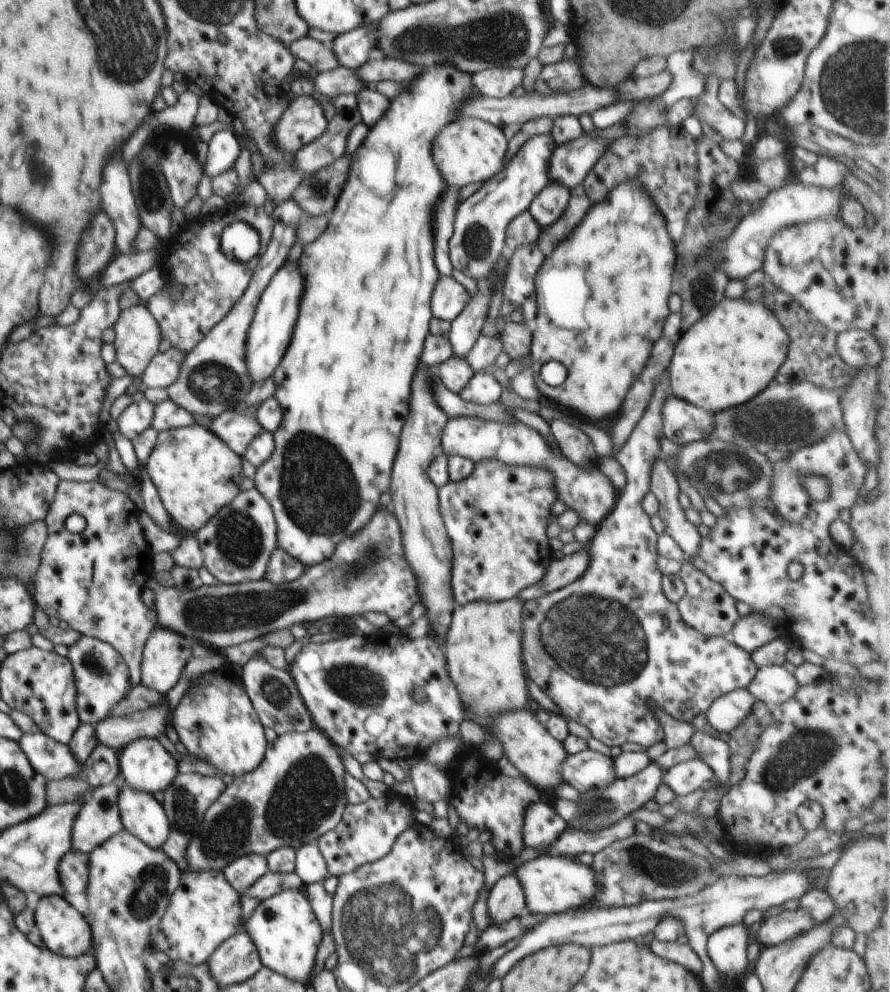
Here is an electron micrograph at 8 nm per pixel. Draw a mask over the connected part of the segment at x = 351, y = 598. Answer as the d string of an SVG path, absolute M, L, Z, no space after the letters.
M378 510L376 514L374 514L374 518L370 520L370 524L364 528L364 530L360 530L358 534L354 534L352 538L346 538L344 542L340 542L338 544L338 548L334 551L334 554L326 560L323 560L320 564L308 567L302 573L300 578L297 578L295 581L284 583L282 585L272 584L268 579L264 578L259 581L244 581L235 585L227 585L224 583L219 583L216 585L202 585L199 589L193 591L187 590L178 590L174 587L166 587L162 586L160 582L152 575L149 578L149 581L146 583L146 587L152 589L154 592L154 604L152 608L155 609L155 615L157 616L157 626L165 629L170 629L187 639L190 639L198 644L203 644L204 646L215 647L216 649L223 650L227 646L232 646L234 644L240 644L241 642L246 642L247 640L260 639L266 633L271 633L277 631L278 629L290 629L294 625L310 625L314 624L317 620L322 620L322 618L326 618L326 616L342 616L344 618L360 616L363 615L364 612L384 612L387 614L391 620L394 622L400 616L404 616L404 614L408 614L409 610L418 602L419 600L419 592L417 589L417 580L414 574L412 574L412 570L410 570L410 566L406 564L406 560L404 560L404 547L402 542L400 542L400 526L398 526L398 522L396 522L396 518L392 518L392 514L390 512L386 512L386 510Z

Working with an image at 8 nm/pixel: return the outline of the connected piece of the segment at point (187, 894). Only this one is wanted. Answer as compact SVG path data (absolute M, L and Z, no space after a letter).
M221 870L184 872L181 885L170 897L170 904L158 928L159 935L150 942L152 950L165 952L171 961L193 965L208 963L222 942L243 930L241 896L230 886Z

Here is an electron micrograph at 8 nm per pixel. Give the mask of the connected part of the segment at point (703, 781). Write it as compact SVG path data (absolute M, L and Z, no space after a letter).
M696 757L670 767L663 775L663 782L677 795L689 795L698 789L704 789L712 776L712 768Z

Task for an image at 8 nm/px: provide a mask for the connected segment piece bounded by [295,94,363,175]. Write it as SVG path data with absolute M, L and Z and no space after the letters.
M345 94L334 98L334 106L336 115L331 122L327 123L326 130L318 138L312 142L299 148L296 152L295 165L303 172L304 175L310 175L319 171L321 168L330 166L337 158L344 156L346 150L346 138L350 134L350 130L356 124L363 122L361 112L357 103L357 95Z

